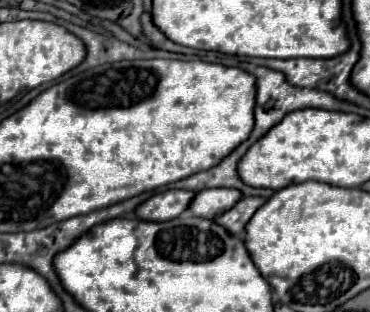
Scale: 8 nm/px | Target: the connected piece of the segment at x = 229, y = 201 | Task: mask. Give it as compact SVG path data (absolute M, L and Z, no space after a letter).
M210 189L210 191L200 191L196 197L190 201L190 211L194 217L204 217L204 219L216 219L222 215L222 211L228 211L238 199L242 197L240 191L234 189Z

